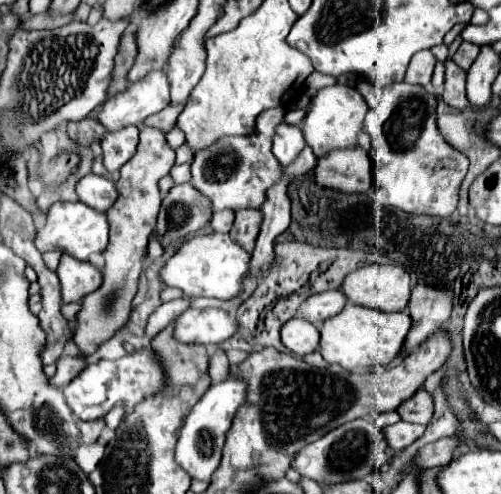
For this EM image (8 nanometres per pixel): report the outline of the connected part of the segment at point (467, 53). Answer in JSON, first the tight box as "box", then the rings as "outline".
{"box":[451,41,481,71],"outline":[[[463,41],[463,43],[459,45],[459,49],[457,49],[457,53],[455,53],[451,59],[453,59],[463,71],[467,71],[467,69],[473,65],[475,57],[479,55],[479,51],[481,51],[479,45],[469,43],[469,41]]]}

